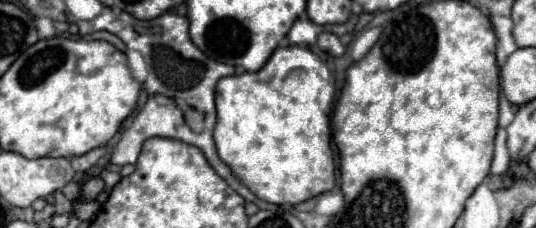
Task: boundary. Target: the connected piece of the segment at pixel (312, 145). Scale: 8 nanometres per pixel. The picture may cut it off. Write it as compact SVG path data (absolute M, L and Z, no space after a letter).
M305 46L277 48L259 72L221 78L215 90L217 124L215 144L219 158L261 200L271 204L301 204L335 186L335 164L331 150L331 110L335 78L325 62Z

